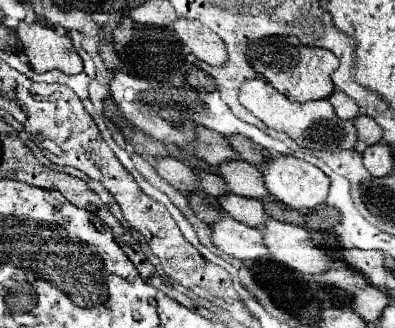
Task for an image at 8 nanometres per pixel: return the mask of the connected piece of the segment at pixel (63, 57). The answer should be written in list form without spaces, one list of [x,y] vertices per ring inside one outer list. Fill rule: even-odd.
[[[20,22],[16,34],[20,34],[24,54],[34,72],[42,74],[48,70],[60,70],[70,76],[82,72],[82,58],[74,50],[66,32],[58,32],[40,22]]]

